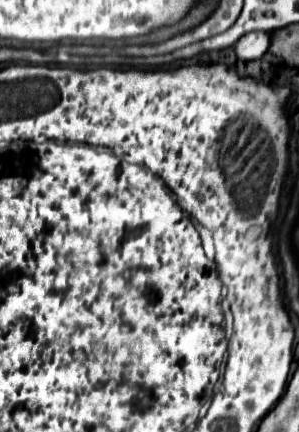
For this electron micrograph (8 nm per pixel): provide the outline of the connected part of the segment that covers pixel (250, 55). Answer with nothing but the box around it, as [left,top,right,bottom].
[235,33,269,61]

